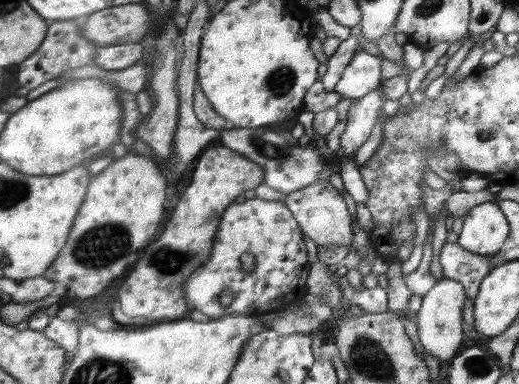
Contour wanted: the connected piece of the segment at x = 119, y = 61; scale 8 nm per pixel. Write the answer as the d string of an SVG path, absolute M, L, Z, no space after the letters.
M138 42L131 44L120 44L101 46L97 49L97 56L93 65L102 69L118 70L134 65L144 55L144 48Z

